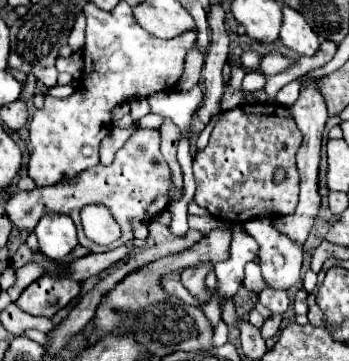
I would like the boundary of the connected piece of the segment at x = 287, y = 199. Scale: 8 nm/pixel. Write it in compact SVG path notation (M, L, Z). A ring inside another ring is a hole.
M258 102L258 104L242 104L242 106L236 106L236 108L232 108L232 110L222 112L218 124L216 124L214 130L212 130L212 136L210 136L210 140L208 140L208 146L196 154L196 158L194 158L194 178L196 178L194 202L196 202L198 206L206 208L214 218L218 218L218 220L222 220L222 222L228 222L228 224L244 224L244 222L248 222L248 220L252 220L252 218L258 218L260 214L266 214L266 212L270 212L270 214L274 214L274 216L286 216L286 214L292 214L292 212L296 210L296 206L298 206L296 152L298 152L298 148L300 148L300 144L302 144L302 134L300 134L300 130L298 130L298 126L294 124L294 118L292 118L290 112L276 112L276 110L278 110L276 104L262 104L262 102ZM278 166L282 166L282 168L286 170L286 182L282 182L282 186L276 186L276 184L272 182L272 174L274 174L274 170L276 170Z

